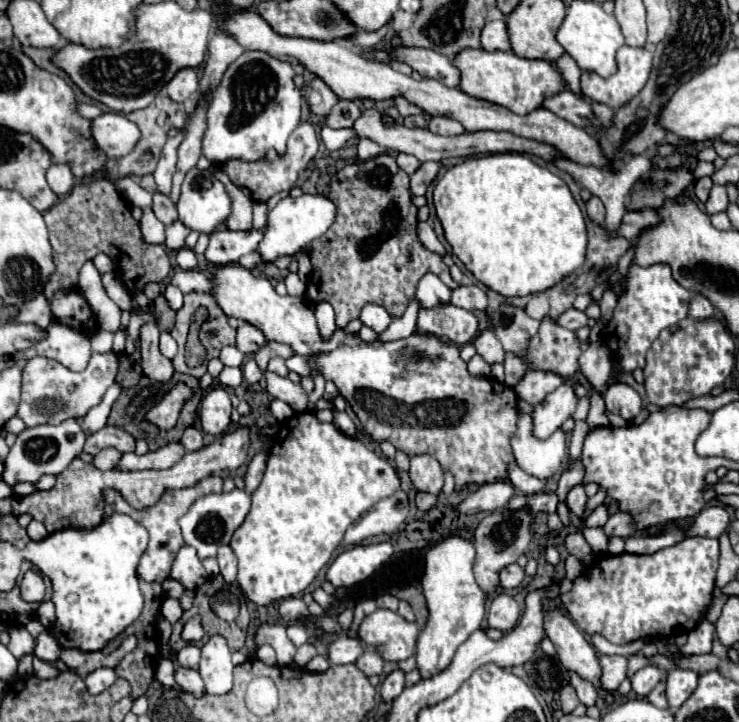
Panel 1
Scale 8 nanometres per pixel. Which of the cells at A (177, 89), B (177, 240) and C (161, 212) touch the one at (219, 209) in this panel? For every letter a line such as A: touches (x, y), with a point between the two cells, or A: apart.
A: apart
B: touches (184, 224)
C: touches (177, 211)

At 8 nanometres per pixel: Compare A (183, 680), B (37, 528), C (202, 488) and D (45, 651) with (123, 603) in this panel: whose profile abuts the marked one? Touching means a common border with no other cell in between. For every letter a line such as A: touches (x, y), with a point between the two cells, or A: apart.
A: apart
B: touches (40, 540)
C: touches (141, 526)
D: touches (55, 638)

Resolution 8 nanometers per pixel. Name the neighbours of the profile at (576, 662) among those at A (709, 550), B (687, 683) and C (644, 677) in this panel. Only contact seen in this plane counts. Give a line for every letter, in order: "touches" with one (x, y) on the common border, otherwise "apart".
A: touches (577, 625)
B: apart
C: apart

